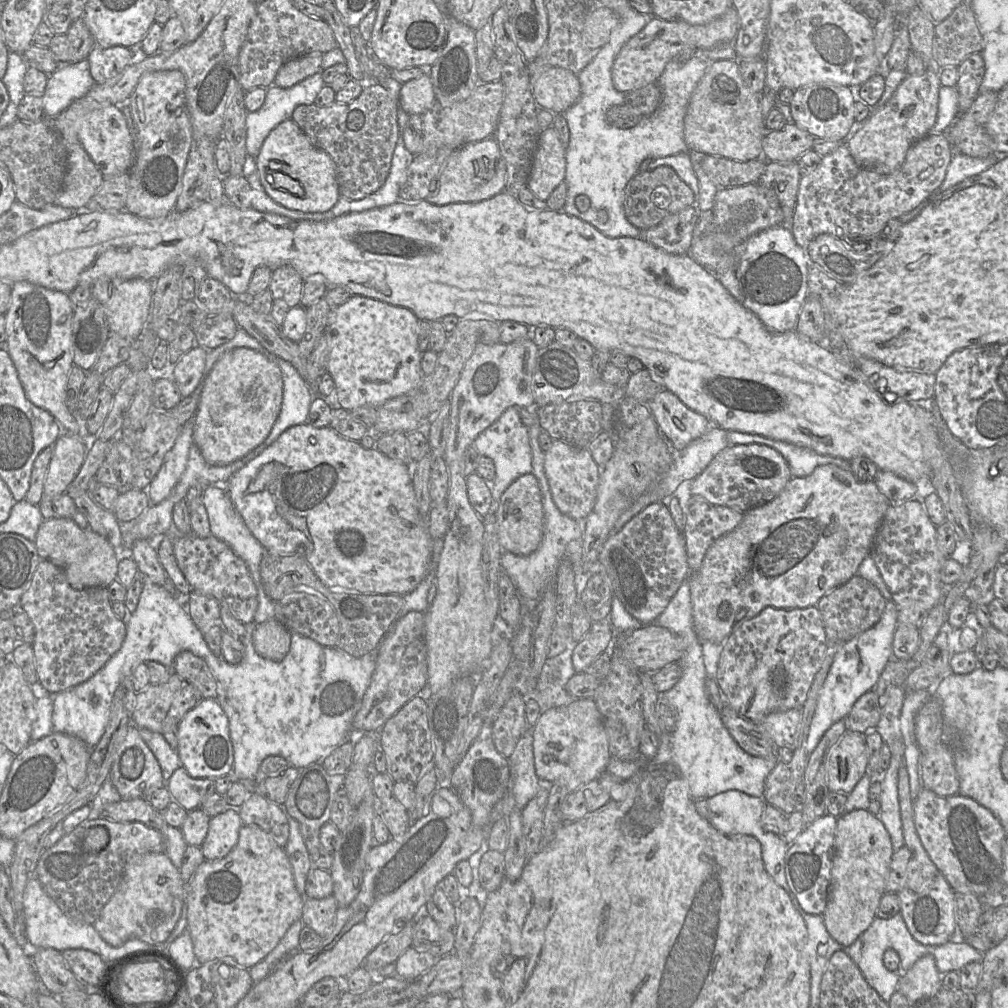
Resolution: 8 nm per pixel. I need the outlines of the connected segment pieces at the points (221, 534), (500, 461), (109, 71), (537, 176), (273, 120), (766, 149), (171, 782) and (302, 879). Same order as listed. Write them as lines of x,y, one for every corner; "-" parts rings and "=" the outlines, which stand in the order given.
206,486
202,502
206,507
208,519
210,522
211,535
228,544
232,550
245,562
252,576
258,593
258,607
254,615
254,623
260,624
265,621
267,610
267,598
263,585
260,581
260,563
263,557
263,546
253,536
249,528
246,526
243,518
235,509
228,492
225,488
217,488
216,486
=
509,407
502,415
488,428
486,428
472,443
480,456
486,456
493,460
495,465
495,478
491,484
491,494
493,500
493,509
496,512
496,507
500,502
501,496
505,490
520,476
532,473
532,454
529,442
527,427
522,423
519,408
=
95,45
87,60
95,84
104,84
115,77
133,61
134,49
124,46
102,48
=
554,127
539,135
527,186
540,200
546,201
556,187
564,181
566,149
=
317,72
289,88
272,85
266,88
266,96
262,106
254,112
247,112
246,116
246,151
247,156
243,166
243,176
247,177
256,170
255,157
268,134
281,122
291,118
293,110
302,104
310,105
324,86
321,72
=
786,122
777,130
767,131
762,141
763,158
767,162
792,162
812,150
814,137
794,122
=
181,765
166,781
171,801
187,812
200,808
202,803
215,791
215,779
193,778
=
288,815
288,822
290,833
288,842
284,849
292,865
297,891
306,898
306,880
309,871
313,867
313,863
304,842
298,821

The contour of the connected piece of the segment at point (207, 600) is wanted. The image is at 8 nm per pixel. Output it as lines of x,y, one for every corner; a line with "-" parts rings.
191,590
187,596
180,597
192,621
203,634
215,624
220,624
220,603
213,596

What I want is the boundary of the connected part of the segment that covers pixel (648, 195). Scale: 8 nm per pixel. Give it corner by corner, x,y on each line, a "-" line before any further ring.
669,166
653,171
638,172
626,185
624,210
627,220
639,230
658,225
665,217
696,205
696,196
690,187

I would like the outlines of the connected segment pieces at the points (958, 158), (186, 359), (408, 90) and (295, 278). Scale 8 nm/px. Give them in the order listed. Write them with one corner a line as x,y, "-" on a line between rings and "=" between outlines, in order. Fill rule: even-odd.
954,152
945,179
939,187
939,193
943,193
964,180
984,172
994,165
999,157
1001,156
975,158
=
195,346
169,368
169,375
177,385
182,398
191,395
204,375
207,349
=
428,69
420,77
402,83
399,93
399,106
408,115
422,115
435,101
=
291,266
272,269
268,289
273,299
284,300
289,308
300,306
305,279

